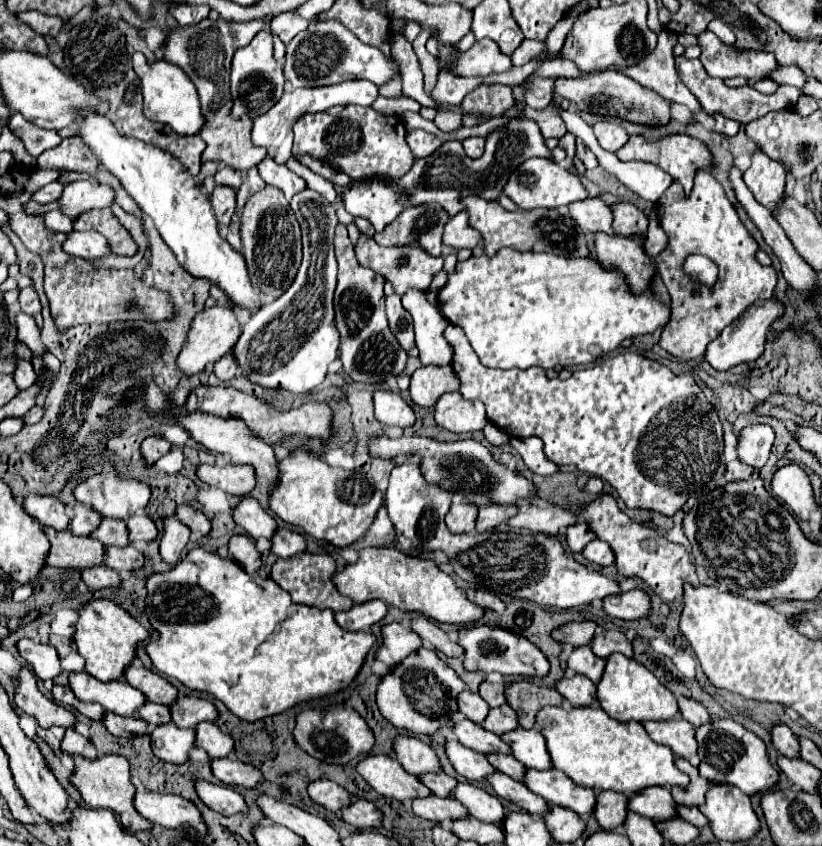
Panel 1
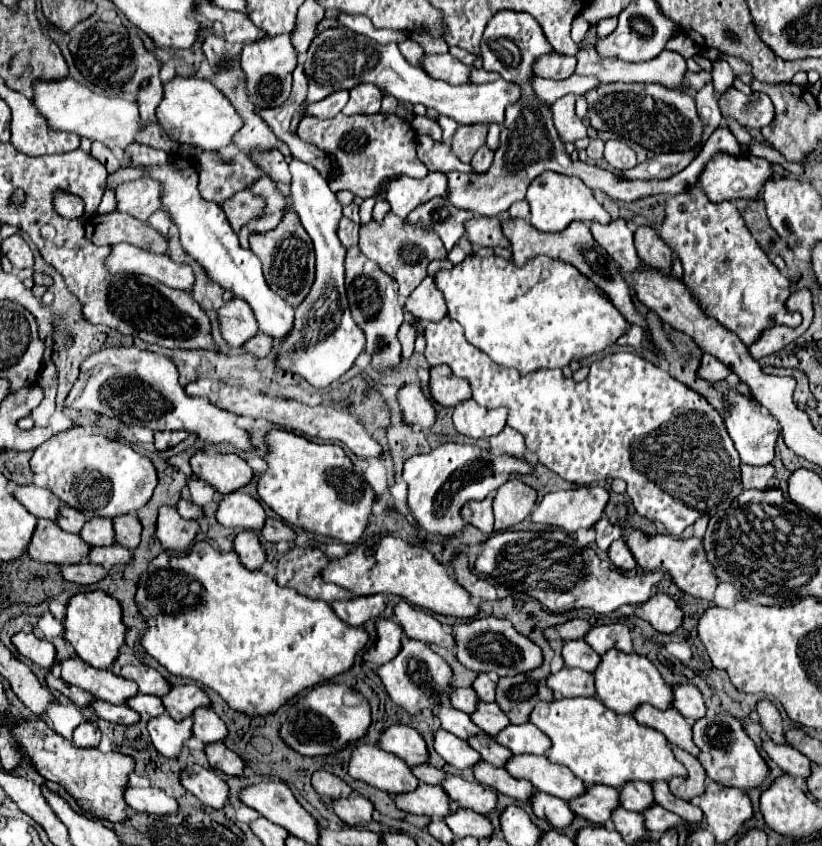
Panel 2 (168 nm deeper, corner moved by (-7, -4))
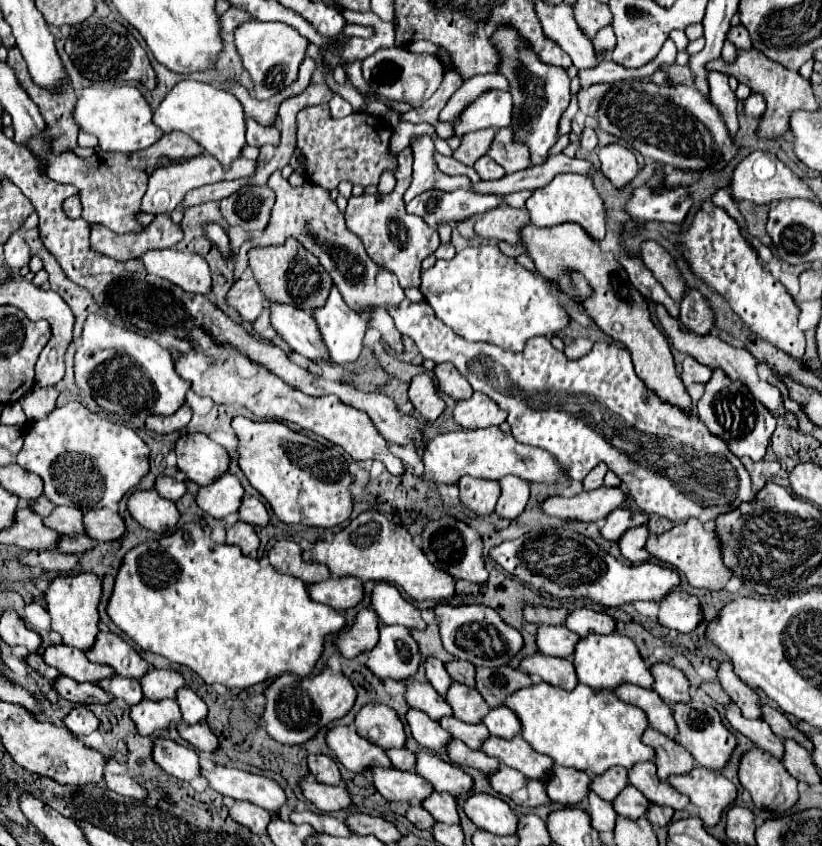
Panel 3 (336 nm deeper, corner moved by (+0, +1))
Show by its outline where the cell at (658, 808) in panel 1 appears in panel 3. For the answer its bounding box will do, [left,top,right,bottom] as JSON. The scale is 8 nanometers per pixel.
[592,767,628,801]

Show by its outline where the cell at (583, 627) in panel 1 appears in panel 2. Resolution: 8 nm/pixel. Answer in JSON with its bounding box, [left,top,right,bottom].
[543,618,591,642]

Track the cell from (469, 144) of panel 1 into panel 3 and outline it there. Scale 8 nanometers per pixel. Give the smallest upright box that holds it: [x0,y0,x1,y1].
[474,155,506,179]

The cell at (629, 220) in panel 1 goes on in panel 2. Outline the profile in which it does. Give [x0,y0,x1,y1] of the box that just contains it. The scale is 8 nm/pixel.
[635,226,673,274]

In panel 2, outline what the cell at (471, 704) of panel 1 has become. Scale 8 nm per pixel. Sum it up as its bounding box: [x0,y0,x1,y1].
[449,688,479,714]

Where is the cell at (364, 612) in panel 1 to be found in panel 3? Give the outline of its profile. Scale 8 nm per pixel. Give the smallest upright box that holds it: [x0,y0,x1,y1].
[308,577,364,613]

